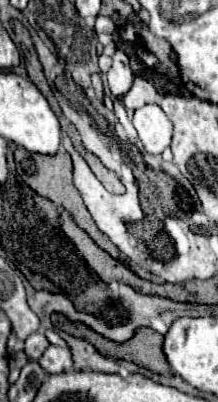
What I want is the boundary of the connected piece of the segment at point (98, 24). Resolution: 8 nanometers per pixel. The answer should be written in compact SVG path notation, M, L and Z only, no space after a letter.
M97 16L97 20L95 20L95 32L97 32L97 34L101 34L101 32L113 34L113 32L117 32L117 26L111 22L111 18L107 18L107 16Z

